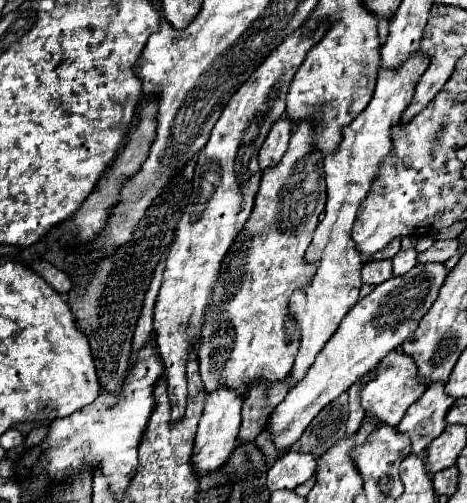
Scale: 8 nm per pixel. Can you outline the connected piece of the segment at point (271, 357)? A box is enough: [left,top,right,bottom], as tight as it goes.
[198,123,326,397]

